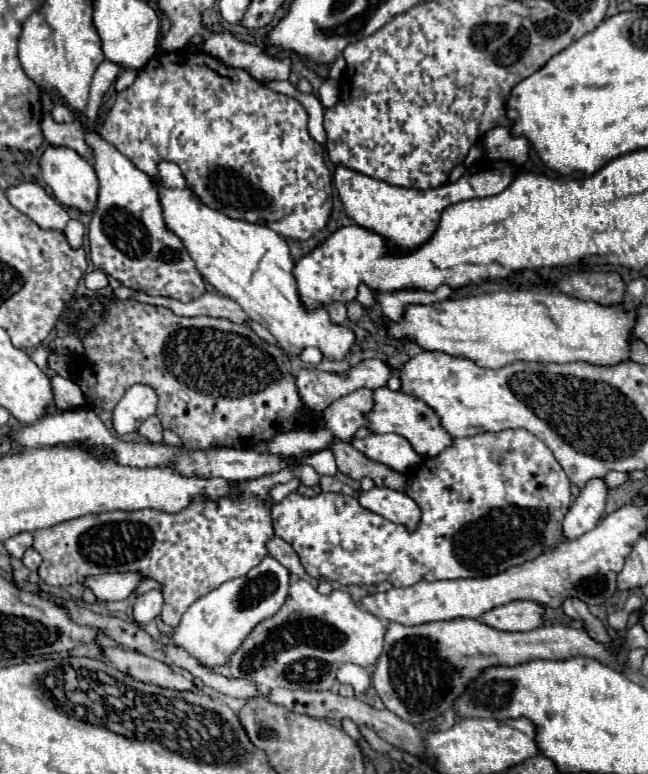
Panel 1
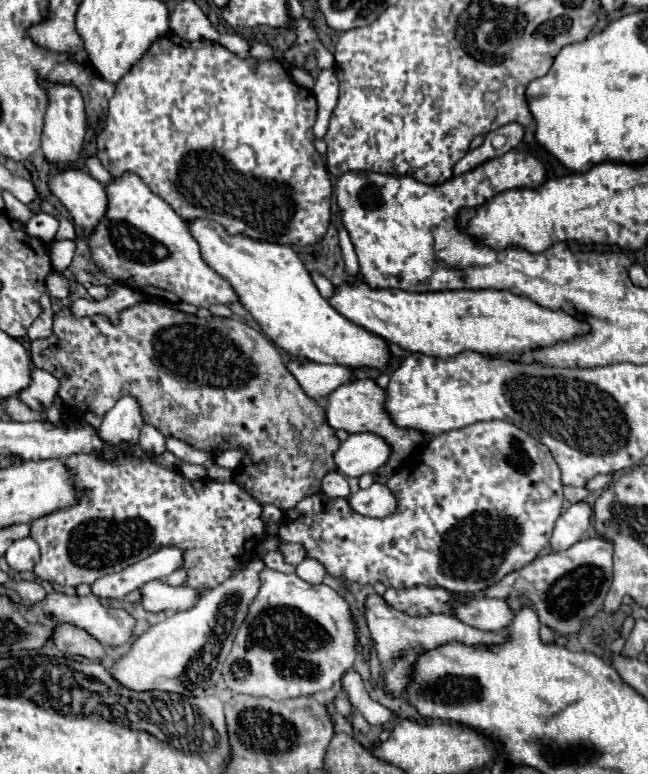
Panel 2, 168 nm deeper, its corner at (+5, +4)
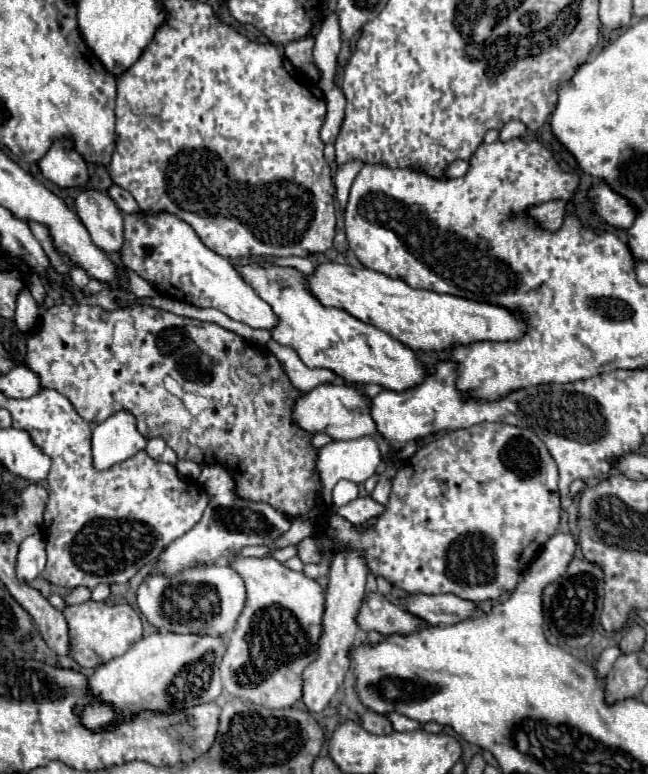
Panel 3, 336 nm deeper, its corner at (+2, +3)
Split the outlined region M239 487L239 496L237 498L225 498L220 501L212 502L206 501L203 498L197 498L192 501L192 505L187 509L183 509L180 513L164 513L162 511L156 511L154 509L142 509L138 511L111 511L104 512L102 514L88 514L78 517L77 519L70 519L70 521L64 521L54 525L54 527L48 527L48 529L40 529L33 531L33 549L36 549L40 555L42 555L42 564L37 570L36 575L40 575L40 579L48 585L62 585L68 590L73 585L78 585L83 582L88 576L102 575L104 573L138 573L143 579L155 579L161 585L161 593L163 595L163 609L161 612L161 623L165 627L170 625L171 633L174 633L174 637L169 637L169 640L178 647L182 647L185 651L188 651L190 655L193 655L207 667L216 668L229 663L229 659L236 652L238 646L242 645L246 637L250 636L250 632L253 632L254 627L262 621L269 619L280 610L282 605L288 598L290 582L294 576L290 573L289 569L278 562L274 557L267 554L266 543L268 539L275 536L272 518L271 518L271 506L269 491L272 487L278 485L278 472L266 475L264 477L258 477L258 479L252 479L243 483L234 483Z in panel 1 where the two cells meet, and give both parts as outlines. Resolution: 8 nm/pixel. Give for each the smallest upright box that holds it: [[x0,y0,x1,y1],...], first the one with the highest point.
[[33,472,278,630],[169,554,293,668]]

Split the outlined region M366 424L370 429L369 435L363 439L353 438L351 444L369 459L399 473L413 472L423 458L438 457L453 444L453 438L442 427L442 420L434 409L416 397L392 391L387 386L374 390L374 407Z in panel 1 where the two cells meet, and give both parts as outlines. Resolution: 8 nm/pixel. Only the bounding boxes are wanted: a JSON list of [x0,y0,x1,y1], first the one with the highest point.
[[367,387,453,458],[351,433,423,474]]

